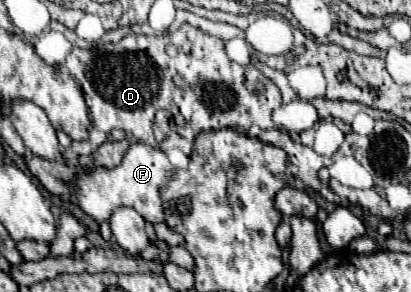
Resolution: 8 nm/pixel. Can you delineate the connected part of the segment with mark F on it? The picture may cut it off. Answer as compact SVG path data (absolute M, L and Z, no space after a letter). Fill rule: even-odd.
M134 142L116 168L104 168L104 166L88 168L86 172L80 172L74 180L70 180L72 186L70 198L98 224L108 220L118 206L130 206L138 210L144 216L144 220L156 224L164 220L160 188L168 182L170 174L172 174L172 164L168 162L166 154L160 148L148 148L142 142Z

